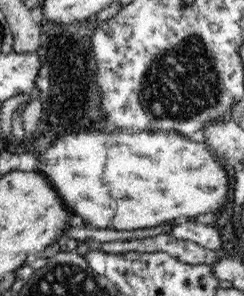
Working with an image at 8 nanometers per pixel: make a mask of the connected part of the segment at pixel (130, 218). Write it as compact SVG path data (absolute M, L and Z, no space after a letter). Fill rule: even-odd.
M104 131L104 133L79 133L78 135L59 136L49 147L40 151L37 155L38 165L33 164L33 168L38 173L43 173L53 188L60 196L62 203L73 215L82 217L86 225L92 225L96 229L116 229L116 231L130 231L131 229L148 229L158 227L162 223L173 220L185 220L192 217L211 216L217 212L218 208L226 203L228 197L228 173L226 169L215 158L216 154L207 148L203 141L194 141L183 134L173 132L153 132L153 131Z

